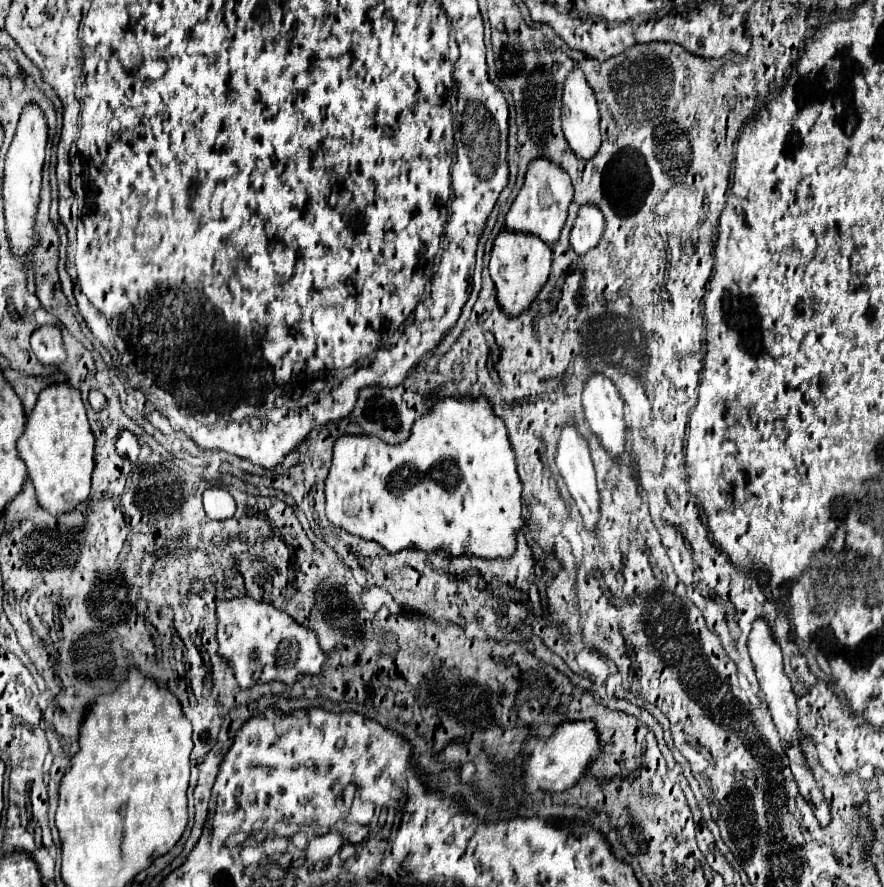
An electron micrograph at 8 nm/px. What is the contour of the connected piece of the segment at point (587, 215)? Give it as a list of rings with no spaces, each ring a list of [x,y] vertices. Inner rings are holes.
[[[584,206],[578,212],[576,224],[570,234],[572,248],[578,254],[586,254],[590,248],[594,248],[604,232],[604,216],[596,206]]]

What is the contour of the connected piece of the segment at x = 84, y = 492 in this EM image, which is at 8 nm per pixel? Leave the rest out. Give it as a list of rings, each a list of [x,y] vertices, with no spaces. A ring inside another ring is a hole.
[[[52,384],[40,392],[40,400],[28,414],[24,436],[18,440],[18,456],[28,468],[36,498],[52,516],[72,512],[88,500],[94,472],[94,434],[80,392],[70,384]]]

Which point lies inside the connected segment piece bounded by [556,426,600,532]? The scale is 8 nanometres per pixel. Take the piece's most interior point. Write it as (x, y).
(573, 459)

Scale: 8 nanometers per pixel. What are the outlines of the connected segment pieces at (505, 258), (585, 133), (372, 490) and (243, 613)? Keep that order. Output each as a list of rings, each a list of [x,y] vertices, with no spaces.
[[[508,230],[498,234],[498,238],[494,240],[488,268],[496,288],[496,300],[506,316],[514,318],[528,310],[532,300],[548,282],[550,266],[552,266],[552,250],[542,240],[536,240],[536,236],[524,236]]]
[[[580,68],[568,76],[562,100],[562,130],[564,136],[580,158],[596,156],[600,138],[600,114],[592,88],[588,86]]]
[[[480,398],[480,400],[440,400],[440,404],[436,404],[436,408],[432,408],[432,412],[428,412],[424,418],[420,418],[414,424],[412,436],[402,444],[386,444],[380,438],[368,438],[368,436],[340,436],[336,440],[334,460],[332,460],[330,472],[326,476],[326,516],[334,526],[338,526],[354,536],[360,536],[364,540],[374,540],[380,546],[384,546],[390,554],[396,554],[396,552],[402,552],[408,548],[416,548],[416,550],[424,550],[424,552],[442,550],[446,554],[446,558],[456,558],[462,554],[464,556],[470,554],[476,558],[488,558],[488,560],[512,558],[516,552],[516,534],[524,526],[520,492],[522,492],[522,484],[520,484],[518,472],[516,472],[514,448],[508,440],[504,422],[492,412],[486,398]]]
[[[252,596],[222,600],[216,610],[216,624],[218,652],[234,668],[240,688],[252,688],[256,682],[264,684],[270,680],[292,684],[300,674],[318,674],[324,664],[326,654],[320,650],[316,634],[264,600],[254,600]]]

